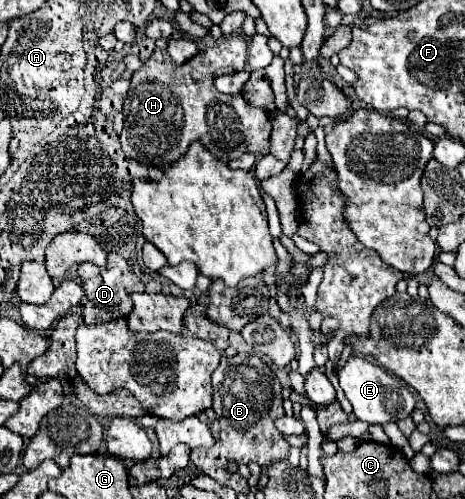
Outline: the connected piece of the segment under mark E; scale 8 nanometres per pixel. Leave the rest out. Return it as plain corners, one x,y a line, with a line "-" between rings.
350,355
346,365
338,369
338,381
340,381
340,387
346,393
348,401
352,403
356,417
366,423
400,421
400,419
406,419
408,415
412,415
412,411
416,407
416,401
414,401
408,385
402,379
398,379
396,375
390,375
386,369
378,367
376,363
364,359
364,357

